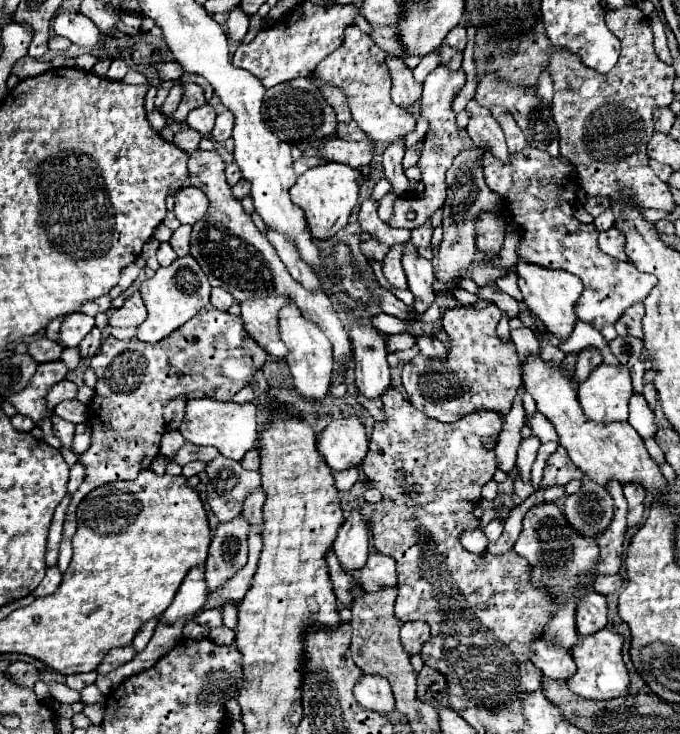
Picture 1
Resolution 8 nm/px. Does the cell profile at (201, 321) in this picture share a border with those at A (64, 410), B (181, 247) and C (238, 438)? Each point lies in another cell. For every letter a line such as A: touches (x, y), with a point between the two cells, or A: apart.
A: touches (86, 412)
B: apart
C: touches (218, 399)

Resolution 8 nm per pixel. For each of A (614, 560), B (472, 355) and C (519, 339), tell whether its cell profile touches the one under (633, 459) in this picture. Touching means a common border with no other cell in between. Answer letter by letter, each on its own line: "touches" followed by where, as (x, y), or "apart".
A: touches (614, 480)
B: touches (521, 375)
C: touches (528, 353)

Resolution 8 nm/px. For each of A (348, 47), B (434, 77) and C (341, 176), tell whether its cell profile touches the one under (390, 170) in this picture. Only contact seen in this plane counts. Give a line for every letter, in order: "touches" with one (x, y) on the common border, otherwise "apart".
A: touches (396, 139)
B: touches (405, 196)
C: apart

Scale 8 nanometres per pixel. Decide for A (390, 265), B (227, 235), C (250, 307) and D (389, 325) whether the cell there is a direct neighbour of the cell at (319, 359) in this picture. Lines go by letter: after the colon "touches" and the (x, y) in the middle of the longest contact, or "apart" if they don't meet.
A: apart
B: touches (318, 326)
C: touches (279, 330)
D: apart

